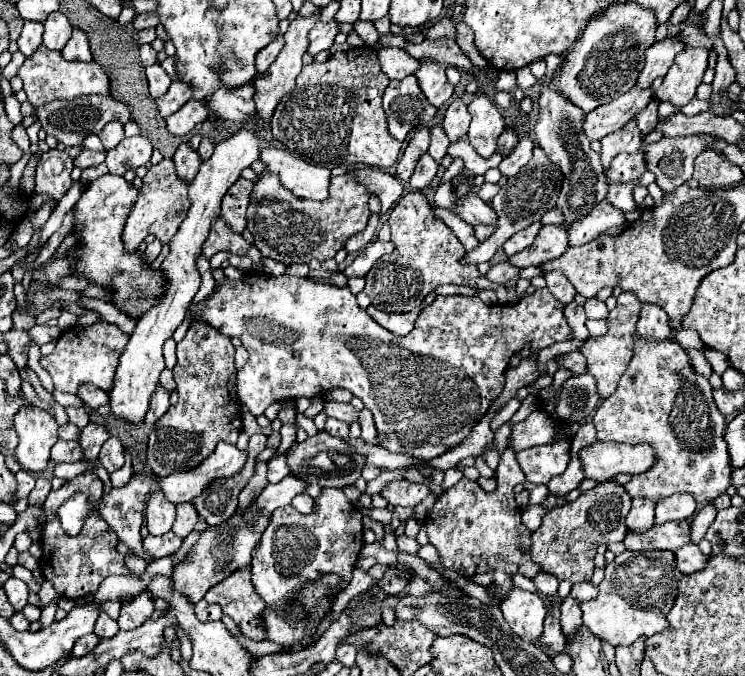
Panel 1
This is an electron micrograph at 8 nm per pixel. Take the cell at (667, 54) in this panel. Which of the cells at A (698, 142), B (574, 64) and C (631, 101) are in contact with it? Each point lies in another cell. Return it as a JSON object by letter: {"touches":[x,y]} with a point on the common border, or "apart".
{"A":"apart","B":{"touches":[644,63]},"C":{"touches":[642,87]}}

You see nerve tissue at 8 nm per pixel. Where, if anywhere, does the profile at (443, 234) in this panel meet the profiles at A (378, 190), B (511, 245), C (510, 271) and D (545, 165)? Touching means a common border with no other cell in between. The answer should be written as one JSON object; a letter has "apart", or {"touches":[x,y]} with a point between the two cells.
{"A":{"touches":[394,205]},"B":"apart","C":{"touches":[490,281]},"D":{"touches":[467,263]}}

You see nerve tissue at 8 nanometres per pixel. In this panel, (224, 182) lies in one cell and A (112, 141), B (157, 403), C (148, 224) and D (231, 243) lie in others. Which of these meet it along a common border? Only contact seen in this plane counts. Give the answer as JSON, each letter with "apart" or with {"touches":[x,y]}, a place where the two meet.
{"A":"apart","B":{"touches":[148,402]},"C":{"touches":[184,215]},"D":{"touches":[209,234]}}

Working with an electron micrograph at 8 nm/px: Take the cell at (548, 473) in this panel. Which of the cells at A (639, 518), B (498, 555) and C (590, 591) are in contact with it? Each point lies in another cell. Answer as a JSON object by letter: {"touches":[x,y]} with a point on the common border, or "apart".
{"A":"apart","B":{"touches":[520,466]},"C":"apart"}

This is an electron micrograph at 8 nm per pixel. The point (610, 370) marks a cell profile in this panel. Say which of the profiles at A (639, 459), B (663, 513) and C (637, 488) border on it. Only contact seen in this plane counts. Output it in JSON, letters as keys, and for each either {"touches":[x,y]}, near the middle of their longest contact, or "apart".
{"A":"apart","B":"apart","C":{"touches":[625,370]}}

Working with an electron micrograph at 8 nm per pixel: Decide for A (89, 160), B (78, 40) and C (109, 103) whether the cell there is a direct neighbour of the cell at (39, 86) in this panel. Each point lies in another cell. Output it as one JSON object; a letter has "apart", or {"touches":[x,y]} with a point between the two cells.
{"A":"apart","B":{"touches":[74,61]},"C":{"touches":[71,98]}}

